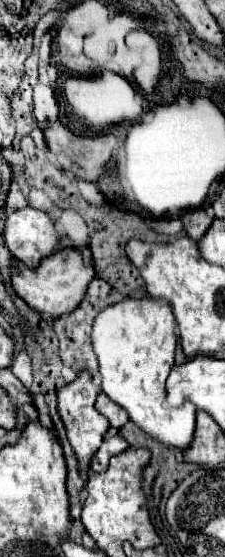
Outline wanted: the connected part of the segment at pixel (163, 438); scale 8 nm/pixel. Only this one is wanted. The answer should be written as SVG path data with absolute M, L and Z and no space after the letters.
M125 298L119 304L105 308L93 324L93 348L99 360L103 392L127 410L129 420L141 432L175 454L183 454L193 442L197 408L191 404L181 408L167 404L165 380L173 368L175 344L175 318L171 306L161 300Z

